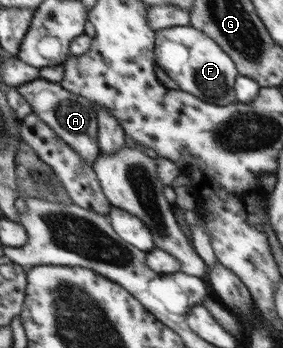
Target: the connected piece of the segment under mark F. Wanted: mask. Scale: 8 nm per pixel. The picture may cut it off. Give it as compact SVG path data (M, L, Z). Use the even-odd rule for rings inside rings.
M189 26L167 27L155 32L155 62L179 87L209 104L227 106L237 102L234 90L238 72L234 61L202 30Z

